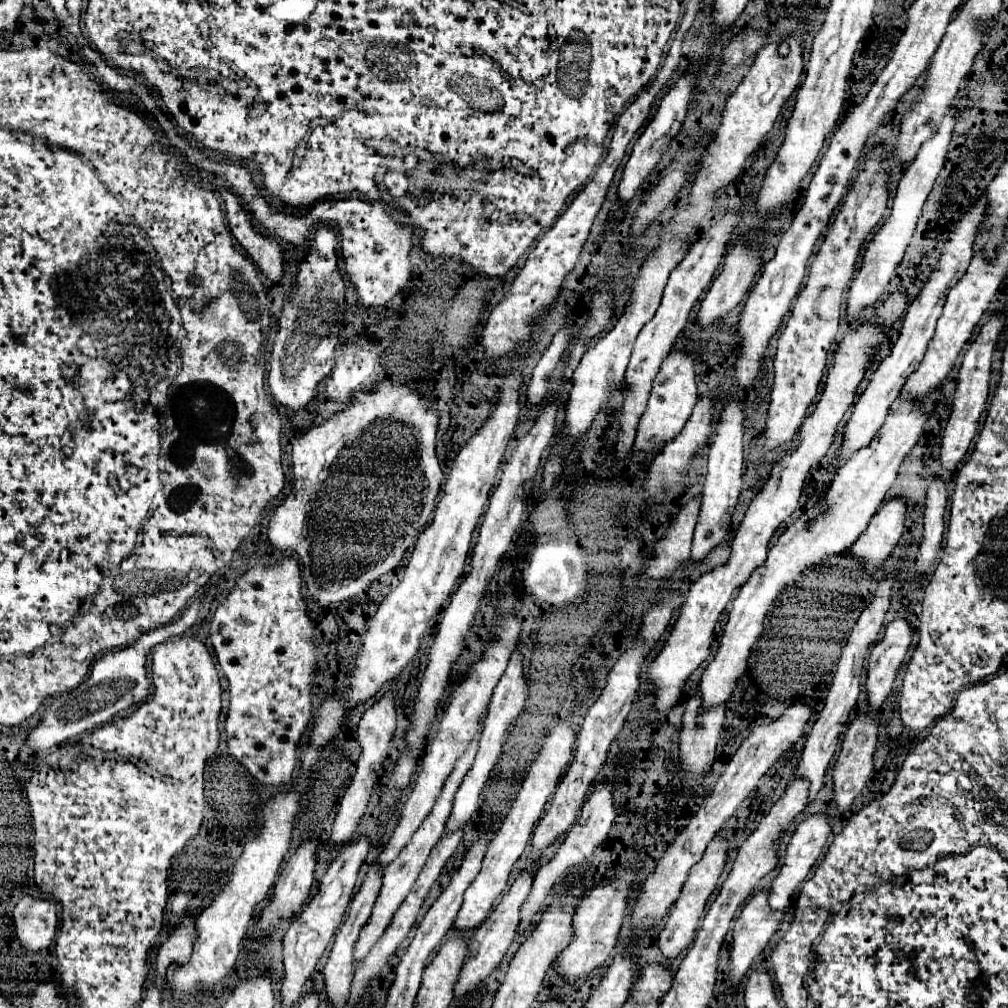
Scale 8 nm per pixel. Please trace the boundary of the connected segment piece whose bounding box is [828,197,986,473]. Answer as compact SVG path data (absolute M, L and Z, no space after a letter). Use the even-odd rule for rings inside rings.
M980 197L978 203L956 223L950 239L944 243L940 263L938 263L936 271L932 273L932 277L928 279L926 287L922 289L920 297L910 303L908 313L906 313L906 317L902 321L900 337L896 339L890 355L878 365L878 369L872 375L868 387L864 389L864 393L854 403L852 415L850 415L848 423L844 425L842 445L840 445L836 457L828 465L830 473L836 473L846 463L846 459L850 459L850 455L854 455L854 451L870 445L870 441L874 439L874 433L880 431L880 427L882 427L882 423L886 419L886 411L888 411L890 403L898 397L898 393L900 393L902 385L906 383L906 379L910 377L910 373L920 365L920 361L922 361L922 357L926 353L926 347L928 347L930 339L934 337L934 327L936 327L936 321L938 321L938 317L942 313L942 307L946 303L946 295L948 295L950 287L954 287L954 283L958 283L958 279L962 279L962 275L966 273L966 269L968 269L968 265L972 261L972 241L974 241L976 229L980 225L984 213L986 213L986 197Z

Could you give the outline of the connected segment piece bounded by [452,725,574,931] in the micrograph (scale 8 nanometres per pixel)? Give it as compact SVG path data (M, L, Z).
M558 725L552 729L552 733L544 739L544 745L542 745L542 751L540 755L536 757L536 761L532 763L524 783L522 783L522 789L518 791L518 797L514 801L514 807L512 811L508 813L508 817L504 819L498 835L492 839L488 851L486 851L486 857L482 861L482 869L480 873L476 875L474 883L470 883L470 887L466 889L466 895L464 895L464 901L462 901L462 907L452 923L452 931L468 931L468 929L476 929L490 913L490 907L492 903L502 895L506 883L508 883L508 877L510 877L510 871L514 867L514 863L520 859L520 855L526 851L526 845L530 841L530 835L532 835L532 827L536 825L536 821L540 819L542 811L544 811L544 805L548 801L548 797L556 791L558 787L558 779L566 767L566 763L570 761L570 751L572 751L572 745L574 743L574 731L568 727L568 725Z

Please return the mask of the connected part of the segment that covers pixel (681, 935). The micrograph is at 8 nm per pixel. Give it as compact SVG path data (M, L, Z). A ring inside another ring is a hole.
M712 839L704 851L700 863L696 863L690 869L690 875L682 887L682 893L680 893L678 901L674 903L674 907L670 909L668 921L658 935L658 947L660 947L660 953L666 957L666 961L674 961L694 941L696 927L698 927L698 921L700 921L702 911L706 907L706 901L712 895L712 891L718 887L718 879L720 879L720 873L724 869L724 863L726 863L726 851L728 851L728 843L724 839Z

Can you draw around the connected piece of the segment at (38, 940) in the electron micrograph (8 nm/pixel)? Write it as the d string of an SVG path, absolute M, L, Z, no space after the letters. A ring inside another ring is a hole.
M24 895L14 909L14 929L16 939L26 951L44 951L50 947L56 927L56 903L46 899L34 899L32 895Z

